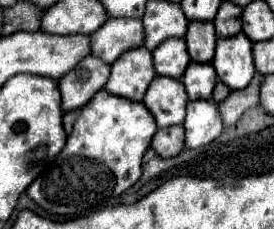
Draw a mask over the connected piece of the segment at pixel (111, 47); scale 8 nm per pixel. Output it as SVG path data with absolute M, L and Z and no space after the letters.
M111 18L93 32L93 56L113 64L123 52L143 46L145 26L137 18Z

